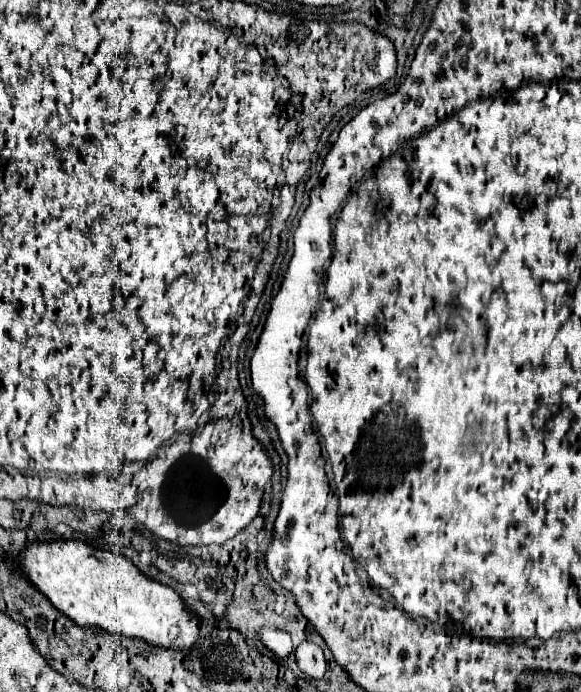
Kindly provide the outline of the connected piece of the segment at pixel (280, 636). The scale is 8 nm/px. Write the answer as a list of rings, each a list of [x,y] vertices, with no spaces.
[[[263,627],[259,639],[277,655],[277,657],[287,657],[293,651],[293,643],[287,631],[279,631],[279,629],[271,629],[271,627]]]

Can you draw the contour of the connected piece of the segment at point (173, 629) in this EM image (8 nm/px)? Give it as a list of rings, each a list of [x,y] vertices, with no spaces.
[[[83,541],[33,543],[23,551],[15,569],[23,569],[27,579],[81,627],[95,625],[173,651],[191,651],[199,645],[203,619],[185,605],[175,589],[143,575],[123,555],[97,551]]]

